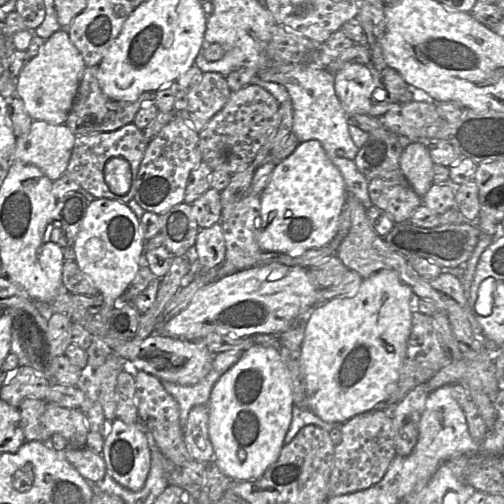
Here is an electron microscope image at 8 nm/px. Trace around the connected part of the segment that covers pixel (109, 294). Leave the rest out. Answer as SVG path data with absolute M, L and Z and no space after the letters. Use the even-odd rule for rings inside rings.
M95 198L88 203L72 248L75 253L74 261L80 271L104 298L102 309L95 315L106 315L120 303L127 287L144 262L144 241L139 219L127 204L107 198Z

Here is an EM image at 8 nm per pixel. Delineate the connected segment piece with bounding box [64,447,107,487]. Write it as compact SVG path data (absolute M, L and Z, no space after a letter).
M66 448L65 459L79 472L88 482L95 484L101 482L107 474L107 468L103 457L95 454L88 448Z

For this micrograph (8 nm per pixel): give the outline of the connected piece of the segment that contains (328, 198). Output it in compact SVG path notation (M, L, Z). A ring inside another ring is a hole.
M318 140L301 142L287 158L279 162L260 196L260 216L256 239L263 252L300 255L329 244L339 231L342 207L347 200L347 189L338 168L328 158Z

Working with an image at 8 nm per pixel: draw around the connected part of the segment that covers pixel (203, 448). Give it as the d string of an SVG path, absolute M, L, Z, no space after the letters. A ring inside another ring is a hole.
M207 405L193 407L184 427L184 441L191 458L199 462L214 460L214 448L209 437Z

